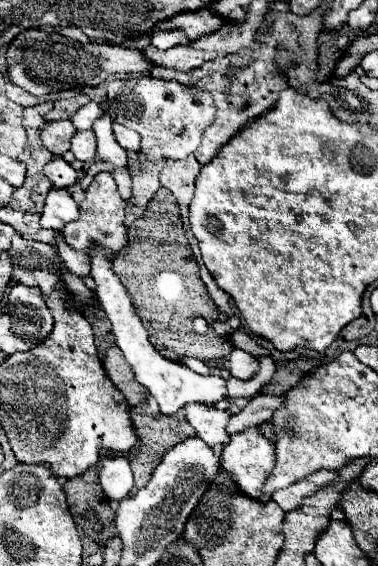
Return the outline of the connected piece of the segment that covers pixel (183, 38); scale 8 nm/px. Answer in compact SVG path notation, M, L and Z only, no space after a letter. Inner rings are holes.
M170 30L170 32L154 32L152 36L152 44L160 50L166 50L166 48L172 48L176 44L186 44L190 42L188 36L182 32L182 30Z

